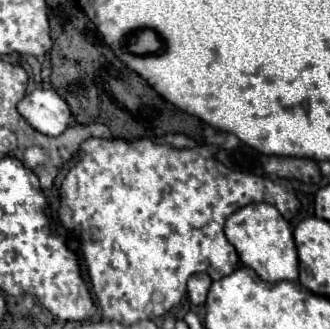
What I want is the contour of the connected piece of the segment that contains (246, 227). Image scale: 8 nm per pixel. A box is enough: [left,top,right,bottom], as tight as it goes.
[226,204,298,282]

